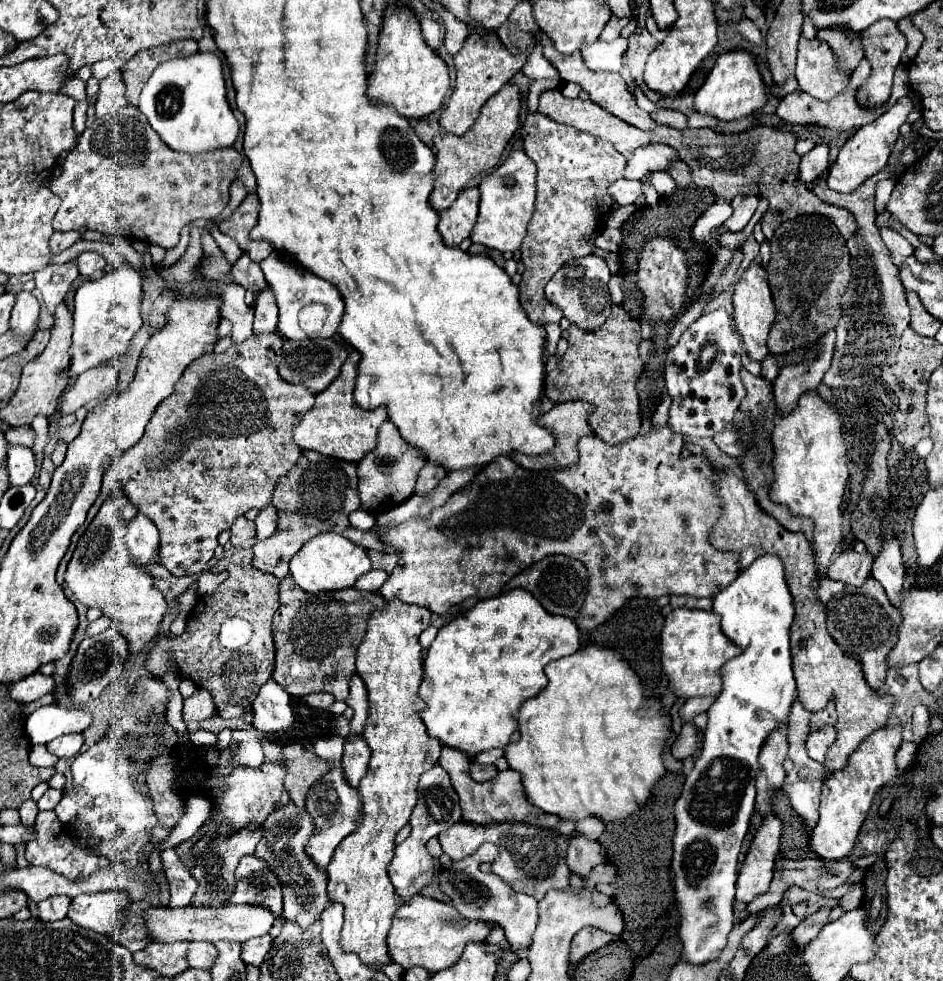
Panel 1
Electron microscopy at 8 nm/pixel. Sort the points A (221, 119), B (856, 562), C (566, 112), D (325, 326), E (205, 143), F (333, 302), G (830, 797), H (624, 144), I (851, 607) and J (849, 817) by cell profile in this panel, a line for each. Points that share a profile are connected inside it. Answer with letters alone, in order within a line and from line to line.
A E
B
C H
D F
G J
I

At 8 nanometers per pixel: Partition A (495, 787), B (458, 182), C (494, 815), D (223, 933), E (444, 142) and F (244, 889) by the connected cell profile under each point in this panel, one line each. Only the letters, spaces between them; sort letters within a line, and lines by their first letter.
A C
B E
D
F

